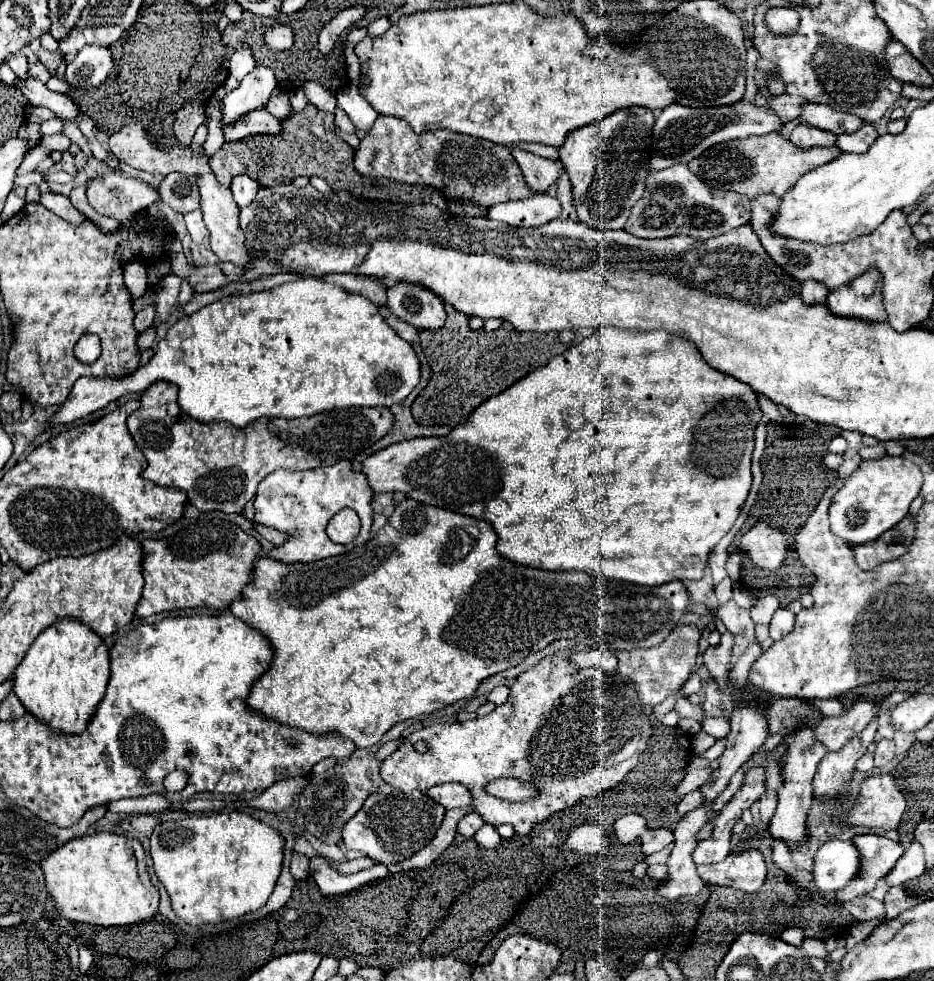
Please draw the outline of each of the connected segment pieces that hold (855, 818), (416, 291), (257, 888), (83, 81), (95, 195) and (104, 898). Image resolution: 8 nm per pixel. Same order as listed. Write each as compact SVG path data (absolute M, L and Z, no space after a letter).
M889 773L872 774L860 786L858 806L850 810L842 822L850 826L868 826L894 830L898 828L906 810L906 796L900 790L898 780Z
M394 284L388 288L386 306L404 322L412 324L418 330L424 328L442 328L446 322L446 310L442 300L420 288L418 284Z
M246 812L192 816L176 822L170 820L158 824L150 836L150 856L154 862L154 872L160 884L170 894L174 914L192 926L234 920L262 908L270 898L276 878L280 874L282 848L284 838Z
M108 46L82 48L76 58L66 66L66 80L74 88L90 88L106 82L114 68L112 50Z
M120 174L94 178L88 184L86 196L98 214L114 218L122 226L130 222L134 212L144 210L158 200L152 188Z
M100 832L66 842L40 862L46 888L56 904L58 916L96 926L128 926L152 918L158 912L158 890L140 878L134 850L126 846L124 834Z

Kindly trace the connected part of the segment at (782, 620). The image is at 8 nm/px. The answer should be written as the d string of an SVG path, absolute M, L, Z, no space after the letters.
M778 608L776 614L772 616L772 622L770 622L770 638L772 640L782 640L786 634L792 632L794 622L796 622L796 614L792 610Z

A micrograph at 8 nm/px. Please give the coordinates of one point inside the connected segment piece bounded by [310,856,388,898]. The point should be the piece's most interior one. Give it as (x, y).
(331, 883)

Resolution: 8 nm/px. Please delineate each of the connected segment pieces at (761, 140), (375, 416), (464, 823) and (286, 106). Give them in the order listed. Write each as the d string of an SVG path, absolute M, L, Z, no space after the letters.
M772 132L768 136L752 136L752 138L744 138L744 140L716 144L710 150L706 150L702 156L688 162L688 168L690 168L690 172L700 176L700 180L704 180L712 188L732 190L732 192L738 192L738 194L754 200L756 196L762 196L762 194L784 196L784 192L788 192L788 188L794 188L794 184L804 174L838 158L840 154L842 152L838 146L800 150L800 148L792 146L790 140Z
M154 382L140 398L140 408L128 416L128 430L148 460L142 478L152 480L158 486L174 486L188 494L188 502L202 512L224 510L238 514L244 510L244 504L254 498L256 486L264 476L278 468L288 470L310 470L318 466L330 466L344 458L352 460L362 450L384 438L394 428L394 414L388 408L344 408L316 414L310 418L260 418L258 422L248 424L244 430L238 430L232 424L198 424L182 414L176 404L178 388L170 382Z
M472 812L458 822L458 832L464 836L474 836L480 830L480 824L484 824L482 816L478 812Z
M276 90L272 92L272 96L270 96L268 104L266 104L266 110L270 114L274 114L276 118L280 118L280 120L286 120L288 116L292 116L292 106L290 106L288 96L282 94L282 92L276 92Z

